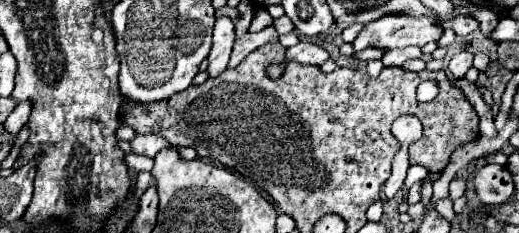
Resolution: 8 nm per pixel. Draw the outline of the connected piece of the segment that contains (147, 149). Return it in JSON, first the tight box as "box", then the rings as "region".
{"box":[129,135,169,157],"region":[[[135,135],[129,143],[131,143],[133,153],[147,155],[147,157],[155,157],[157,151],[161,151],[163,147],[169,145],[169,143],[165,143],[165,139],[161,139],[157,135]]]}

